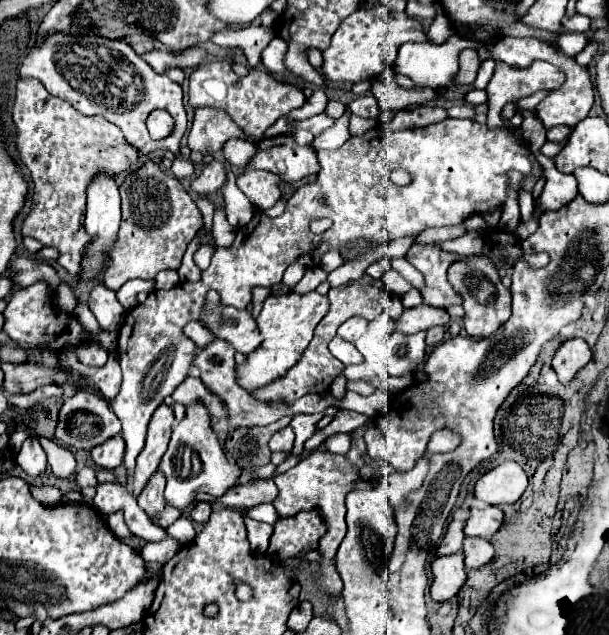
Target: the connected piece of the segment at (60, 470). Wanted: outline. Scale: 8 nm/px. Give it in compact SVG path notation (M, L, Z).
M37 435L37 438L41 446L45 448L45 452L47 452L49 466L51 466L55 476L69 478L71 474L75 474L75 456L67 448L63 448L63 446L51 442L49 438L40 435Z

